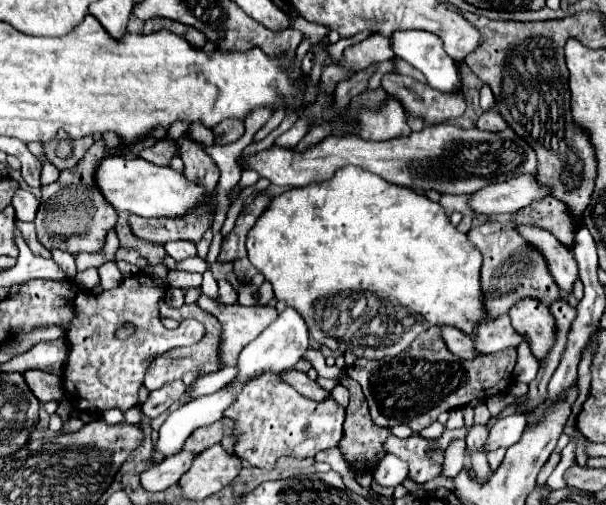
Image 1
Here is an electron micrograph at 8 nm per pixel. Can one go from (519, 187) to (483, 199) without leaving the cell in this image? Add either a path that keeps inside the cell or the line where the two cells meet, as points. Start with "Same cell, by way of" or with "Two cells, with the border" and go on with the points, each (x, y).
Same cell, by way of (501, 190)

